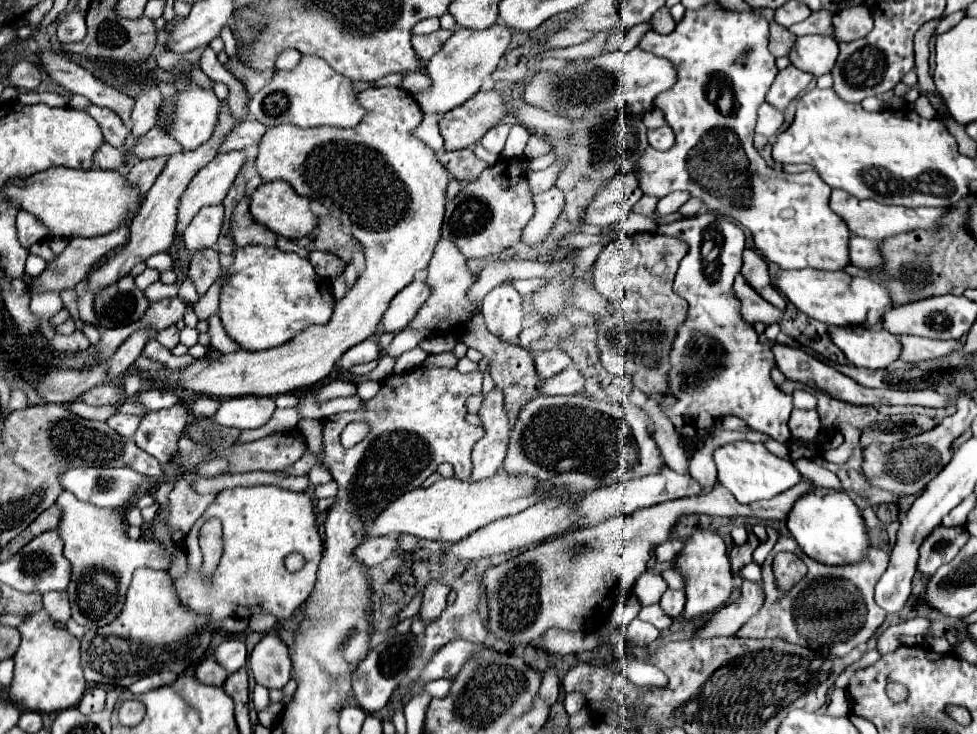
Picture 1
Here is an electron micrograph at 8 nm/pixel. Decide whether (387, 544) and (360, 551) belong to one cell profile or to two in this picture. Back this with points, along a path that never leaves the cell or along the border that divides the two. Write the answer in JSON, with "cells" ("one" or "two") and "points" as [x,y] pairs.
{"cells":"one","points":[[375,542]]}

